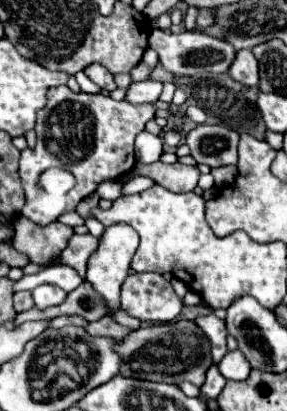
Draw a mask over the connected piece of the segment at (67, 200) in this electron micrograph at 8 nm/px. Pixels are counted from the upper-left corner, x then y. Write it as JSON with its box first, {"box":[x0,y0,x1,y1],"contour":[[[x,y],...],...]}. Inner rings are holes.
{"box":[19,85,155,225],"contour":[[[67,85],[53,87],[47,93],[47,105],[37,117],[37,145],[33,149],[21,151],[19,175],[25,189],[23,217],[31,219],[35,225],[49,225],[59,219],[65,209],[75,209],[79,201],[91,195],[101,181],[117,179],[135,167],[133,141],[145,129],[147,121],[155,119],[155,103],[133,105],[129,101],[115,101],[107,95],[73,93]],[[49,167],[63,167],[75,175],[77,185],[61,199],[51,199],[43,195],[37,177]]]}

